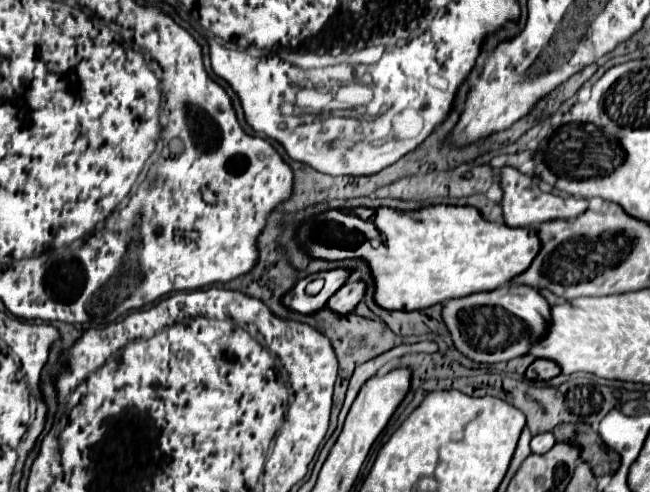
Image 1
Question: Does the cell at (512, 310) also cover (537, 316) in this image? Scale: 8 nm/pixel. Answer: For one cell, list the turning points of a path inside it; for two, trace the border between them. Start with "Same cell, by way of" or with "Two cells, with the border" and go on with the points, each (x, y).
Same cell, by way of (525, 313)

